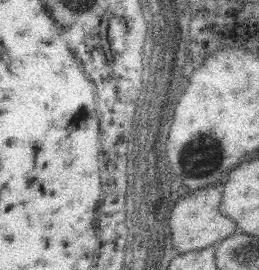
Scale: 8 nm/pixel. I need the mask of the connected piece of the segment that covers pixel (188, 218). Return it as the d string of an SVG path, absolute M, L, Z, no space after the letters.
M204 188L204 190L196 190L188 196L188 202L186 198L182 198L174 210L172 210L172 216L170 216L170 230L172 230L172 244L174 248L184 254L184 252L192 252L192 250L200 250L210 246L212 242L221 242L224 238L228 238L230 234L236 232L236 224L222 216L218 212L218 206L220 206L220 190L216 188Z

